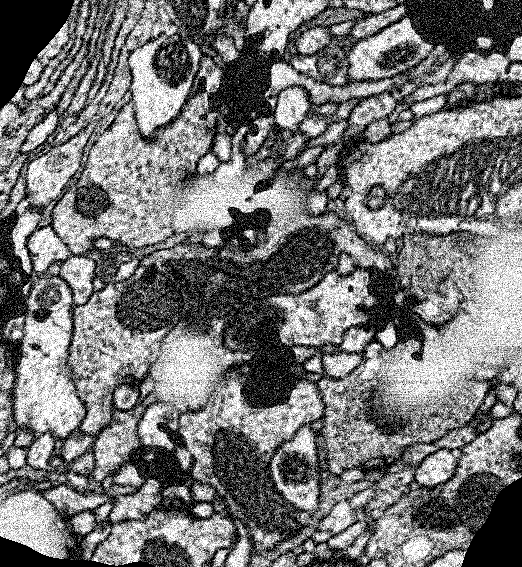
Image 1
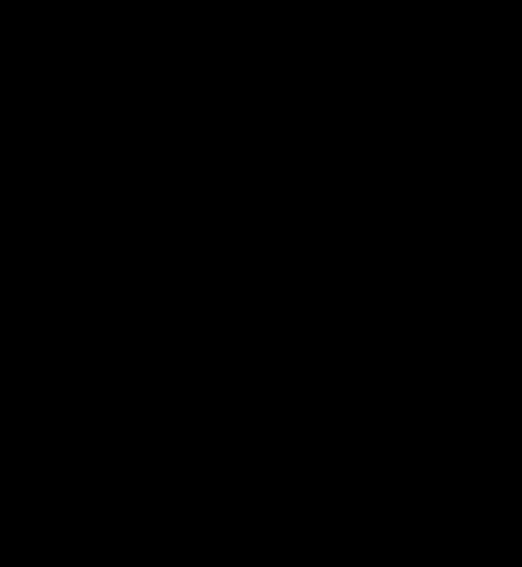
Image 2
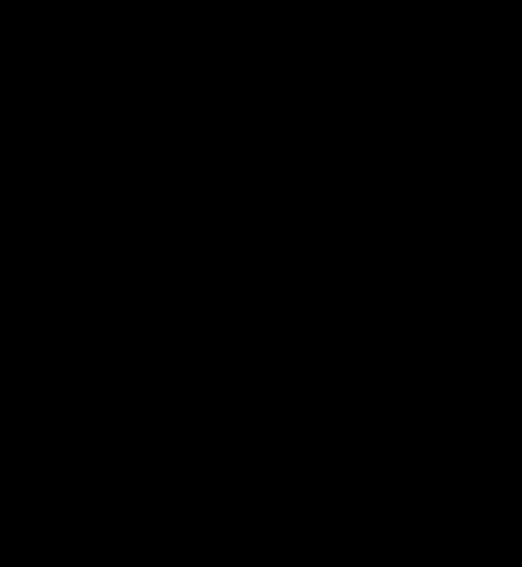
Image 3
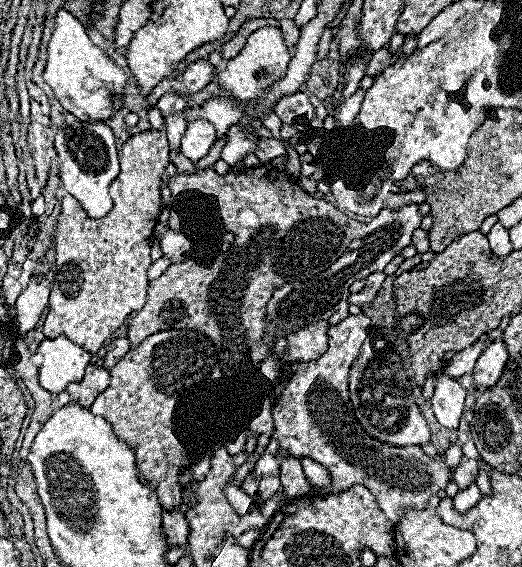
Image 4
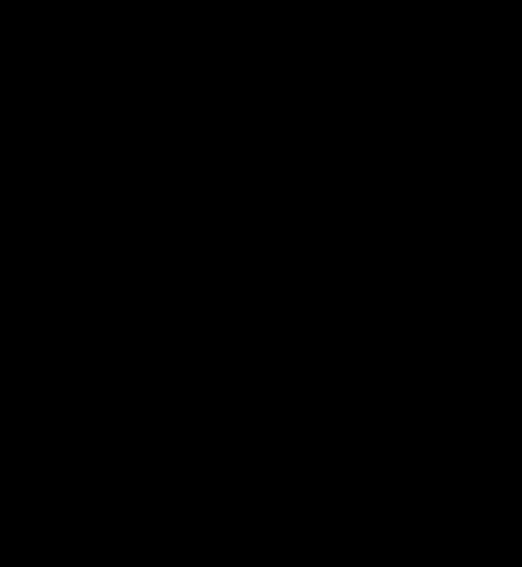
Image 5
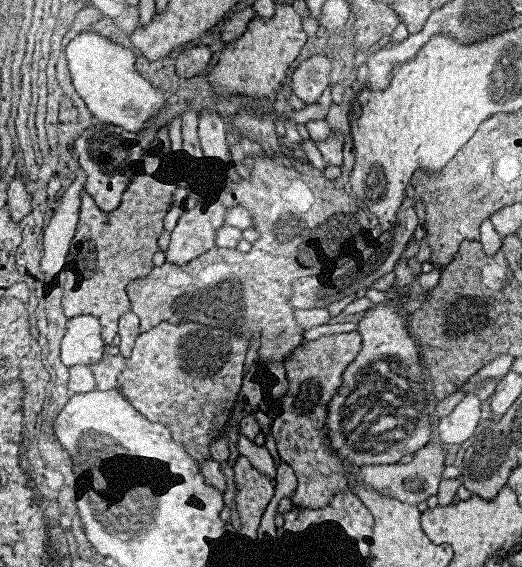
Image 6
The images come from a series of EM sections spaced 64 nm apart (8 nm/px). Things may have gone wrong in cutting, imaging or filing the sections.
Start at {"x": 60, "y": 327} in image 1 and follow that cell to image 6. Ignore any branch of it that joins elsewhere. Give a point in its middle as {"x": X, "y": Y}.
{"x": 158, "y": 514}

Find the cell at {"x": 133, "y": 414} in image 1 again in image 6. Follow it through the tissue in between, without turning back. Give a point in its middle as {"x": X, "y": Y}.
{"x": 255, "y": 492}

